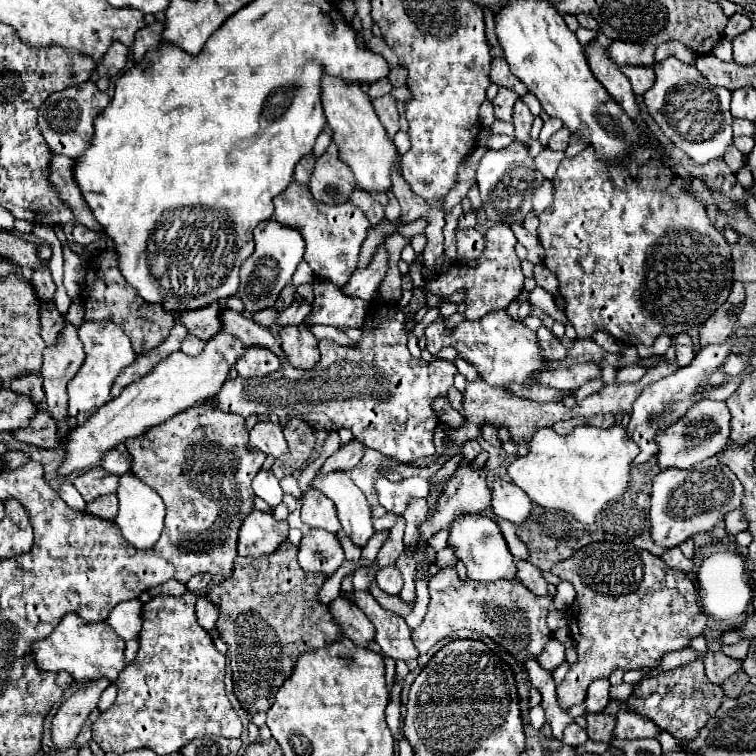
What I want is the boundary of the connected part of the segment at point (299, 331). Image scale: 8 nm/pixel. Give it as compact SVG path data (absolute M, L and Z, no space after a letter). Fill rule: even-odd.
M287 325L279 333L281 337L281 347L285 351L287 361L303 371L311 371L319 363L319 349L317 349L317 339L309 333L307 325Z

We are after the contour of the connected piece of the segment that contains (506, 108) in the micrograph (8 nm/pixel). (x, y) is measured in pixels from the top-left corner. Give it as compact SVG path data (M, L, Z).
M501 87L497 97L493 99L493 107L495 107L495 117L503 119L503 121L511 121L513 115L513 105L519 99L517 93L513 93L513 89L505 89Z

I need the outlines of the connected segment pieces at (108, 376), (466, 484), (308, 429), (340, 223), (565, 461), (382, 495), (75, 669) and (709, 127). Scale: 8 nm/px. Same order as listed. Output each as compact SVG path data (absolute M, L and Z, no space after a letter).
M85 321L79 327L79 339L85 345L87 357L85 357L85 363L79 369L79 373L67 385L69 415L79 415L83 411L91 411L93 407L101 407L107 401L111 401L111 387L113 387L117 375L121 373L123 367L127 367L135 359L129 337L113 321Z
M463 461L463 463L459 465L459 473L449 479L445 491L439 495L439 499L437 499L437 503L435 503L435 507L433 507L433 513L417 527L419 539L427 541L433 533L437 533L437 531L441 531L441 529L449 529L451 523L453 523L457 517L469 515L469 513L481 513L481 511L485 511L489 505L491 505L491 489L489 489L489 485L487 485L487 473L485 473L483 469L471 471L469 465Z
M289 419L285 425L285 437L289 443L289 453L275 459L271 471L283 479L287 475L293 475L295 471L301 471L303 465L315 455L315 431L309 421L303 419Z
M291 183L279 197L273 199L275 213L273 217L285 225L297 225L301 235L305 237L305 261L313 269L313 273L321 279L333 281L335 285L343 287L351 273L357 269L359 247L367 237L369 221L365 213L355 207L351 201L339 205L325 205L313 201L309 187Z
M619 415L607 429L577 425L571 433L557 435L551 427L545 427L533 435L529 453L511 463L511 481L521 487L533 503L579 515L581 523L591 525L609 501L625 493L631 463L637 455L639 447L627 435Z
M379 477L375 480L375 491L377 491L379 503L389 513L403 513L413 499L429 495L429 483L423 481L421 477L401 479L397 483L385 477Z
M65 615L55 631L33 645L33 657L43 671L67 671L77 683L109 679L115 683L119 671L125 667L125 641L111 629L107 621L89 623L79 615Z
M667 57L655 65L655 85L643 95L649 115L661 127L661 131L693 161L707 163L723 157L727 147L733 145L733 115L731 115L731 91L715 87L701 77L693 63L683 63L675 57Z

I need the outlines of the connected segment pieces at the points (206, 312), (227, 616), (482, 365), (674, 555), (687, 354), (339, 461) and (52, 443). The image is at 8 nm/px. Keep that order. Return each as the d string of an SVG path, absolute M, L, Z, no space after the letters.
M211 303L201 309L193 311L179 311L177 321L189 329L191 335L207 341L217 331L221 331L221 325L217 321L217 311L221 309L221 303Z
M285 541L267 557L237 557L231 577L209 593L209 599L221 605L217 631L229 647L233 689L247 713L269 711L277 689L291 677L299 655L343 637L329 605L319 601L319 589L325 581L325 573L303 571L297 563L297 547Z
M505 311L487 313L477 321L463 321L453 329L439 323L435 325L435 337L425 337L425 339L431 355L437 355L441 347L447 345L455 347L459 355L479 371L481 379L493 387L507 389L511 383L537 385L535 375L543 373L549 365L549 361L543 357L535 331L527 329L523 323L515 323L513 319L509 319Z
M673 547L673 549L667 549L661 559L671 567L671 569L681 569L681 571L689 571L693 567L693 561L687 559L679 547Z
M677 345L677 363L679 365L689 365L691 361L693 361L693 357L695 357L695 351L693 351L693 347L683 347L683 345Z
M351 441L347 445L343 445L339 451L335 451L319 469L319 473L335 473L335 471L351 471L359 459L363 457L365 447L357 441Z
M41 411L37 413L37 417L33 417L33 421L29 423L29 427L19 429L15 435L15 439L19 439L21 443L27 445L35 445L35 447L43 447L43 449L55 449L61 445L61 435L59 435L59 425L53 417L49 417L51 413Z

